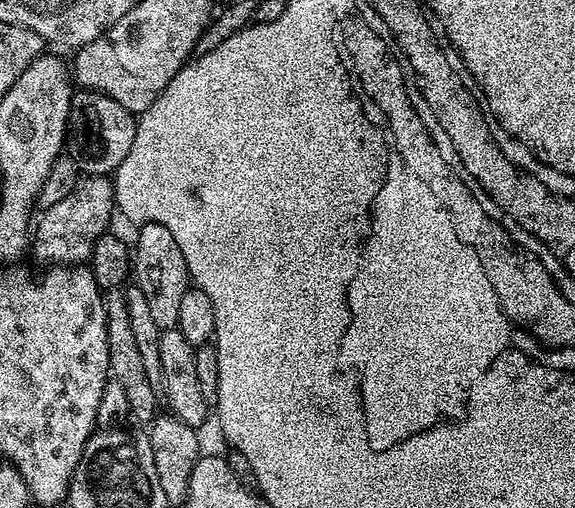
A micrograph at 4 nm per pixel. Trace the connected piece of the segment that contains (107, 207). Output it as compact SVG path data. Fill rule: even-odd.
M93 175L91 177L84 177L79 180L76 187L73 189L68 196L64 197L62 201L58 202L56 205L50 205L49 207L43 208L42 214L44 216L37 218L34 223L34 238L31 240L30 243L30 251L31 254L36 254L36 259L40 263L48 263L44 265L84 265L91 260L92 257L92 250L94 249L94 245L98 241L98 237L100 235L105 234L109 230L108 222L112 219L112 211L114 215L114 208L116 207L116 189L111 178L105 177L103 175Z

